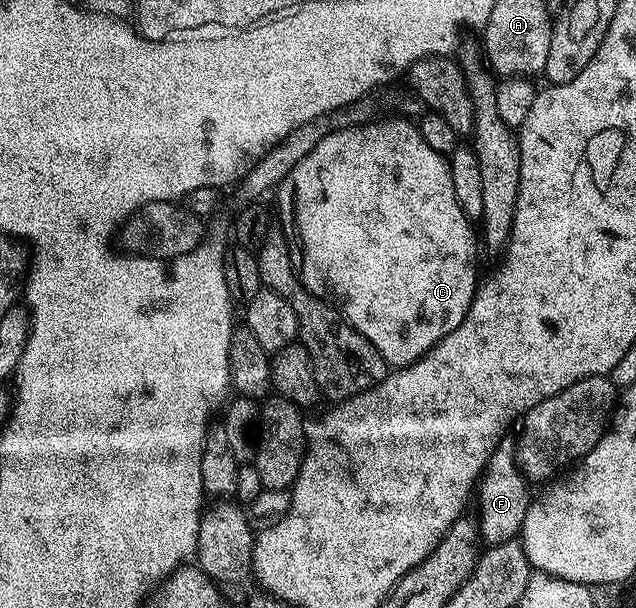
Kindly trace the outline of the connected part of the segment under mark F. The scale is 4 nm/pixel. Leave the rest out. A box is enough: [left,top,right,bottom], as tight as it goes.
[475,437,531,544]

